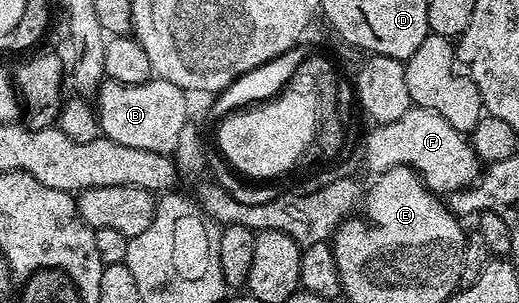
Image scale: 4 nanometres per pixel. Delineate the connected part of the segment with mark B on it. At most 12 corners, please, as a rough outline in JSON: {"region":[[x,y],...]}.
{"region":[[157,76],[103,81],[101,133],[173,155],[187,91]]}

